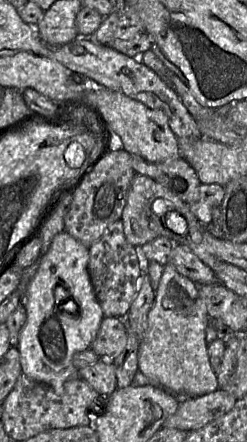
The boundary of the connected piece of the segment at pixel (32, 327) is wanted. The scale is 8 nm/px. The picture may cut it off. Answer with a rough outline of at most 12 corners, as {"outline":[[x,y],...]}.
{"outline":[[63,231],[27,287],[27,377],[80,378],[104,318],[89,248]]}

